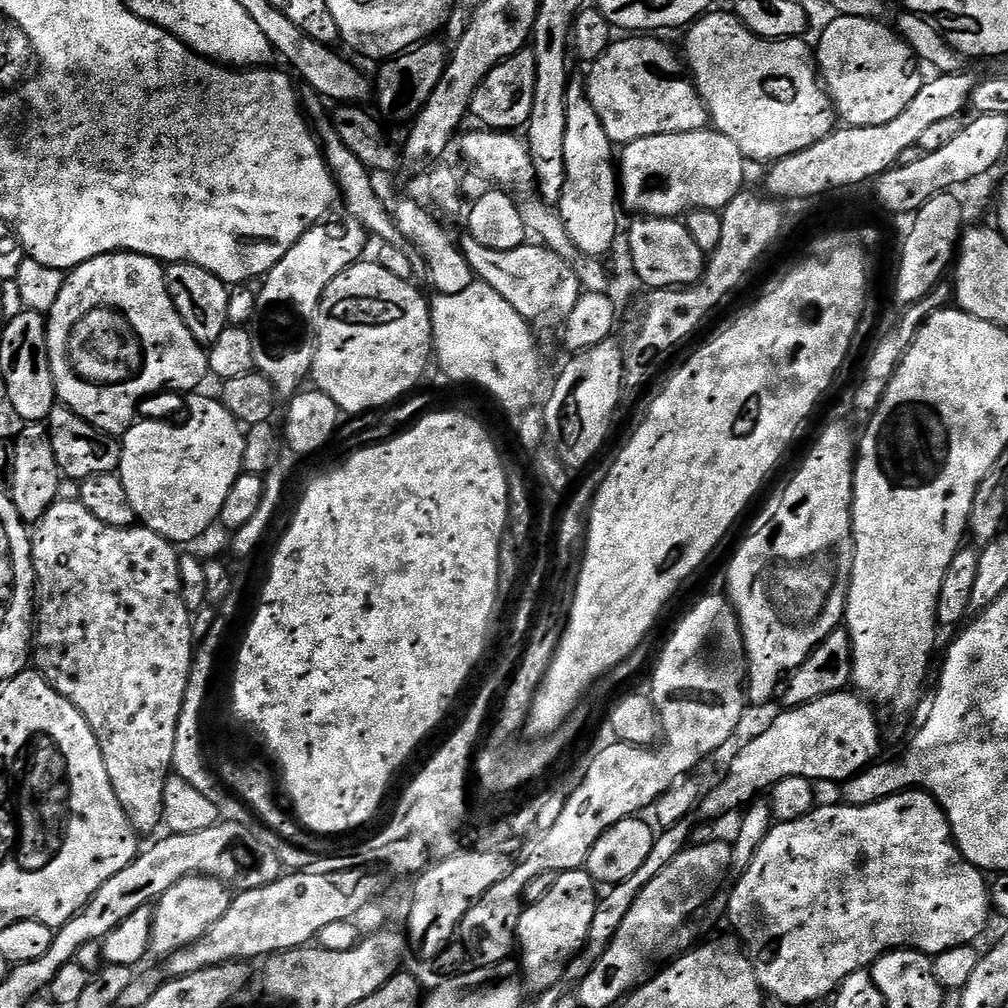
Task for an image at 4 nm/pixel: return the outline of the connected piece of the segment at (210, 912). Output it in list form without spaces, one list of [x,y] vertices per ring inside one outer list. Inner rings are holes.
[[[213,876],[182,878],[182,882],[178,882],[170,890],[166,890],[166,894],[162,894],[162,898],[157,900],[154,905],[152,933],[148,943],[151,955],[171,958],[182,949],[198,942],[198,938],[202,938],[206,934],[206,930],[210,930],[210,926],[214,926],[214,922],[218,922],[218,918],[222,918],[222,914],[226,914],[233,899],[233,893],[222,881],[216,880]]]

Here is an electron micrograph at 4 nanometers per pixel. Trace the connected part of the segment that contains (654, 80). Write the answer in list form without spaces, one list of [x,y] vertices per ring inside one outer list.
[[[632,34],[628,40],[617,39],[608,47],[602,58],[591,61],[592,68],[586,75],[588,101],[598,110],[598,118],[602,118],[602,126],[611,138],[613,145],[623,146],[638,138],[650,138],[658,134],[682,134],[697,132],[708,128],[710,117],[704,100],[696,93],[696,86],[691,79],[676,76],[682,72],[682,60],[668,44],[660,40],[652,40],[648,34]]]

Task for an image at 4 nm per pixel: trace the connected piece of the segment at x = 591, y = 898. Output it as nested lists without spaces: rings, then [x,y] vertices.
[[[586,870],[562,872],[556,876],[554,886],[537,904],[528,904],[520,915],[516,939],[522,980],[533,993],[545,992],[562,978],[566,966],[582,950],[590,934],[590,922],[598,899],[598,885]]]

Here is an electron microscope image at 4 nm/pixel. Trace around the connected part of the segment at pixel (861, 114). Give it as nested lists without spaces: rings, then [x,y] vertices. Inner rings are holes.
[[[839,14],[832,16],[833,20],[824,28],[824,33],[820,36],[820,45],[814,48],[814,60],[818,65],[819,75],[822,77],[822,83],[828,89],[828,95],[831,96],[833,105],[838,113],[839,119],[848,123],[849,129],[854,128],[877,128],[878,126],[886,126],[892,124],[895,120],[899,120],[904,115],[906,106],[910,106],[910,102],[914,102],[914,94],[918,94],[918,90],[924,84],[926,79],[925,73],[920,73],[922,69],[921,61],[917,60],[916,53],[912,51],[906,41],[901,40],[895,31],[892,32],[887,28],[888,24],[879,20],[868,20],[866,17],[850,17],[841,16]]]

